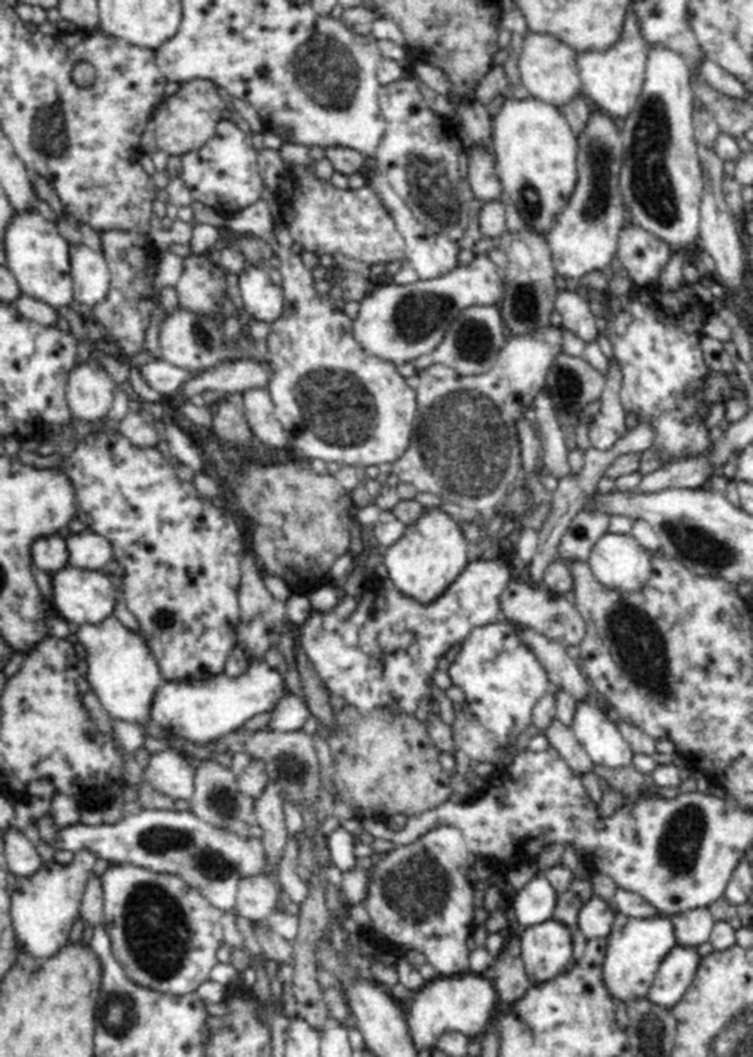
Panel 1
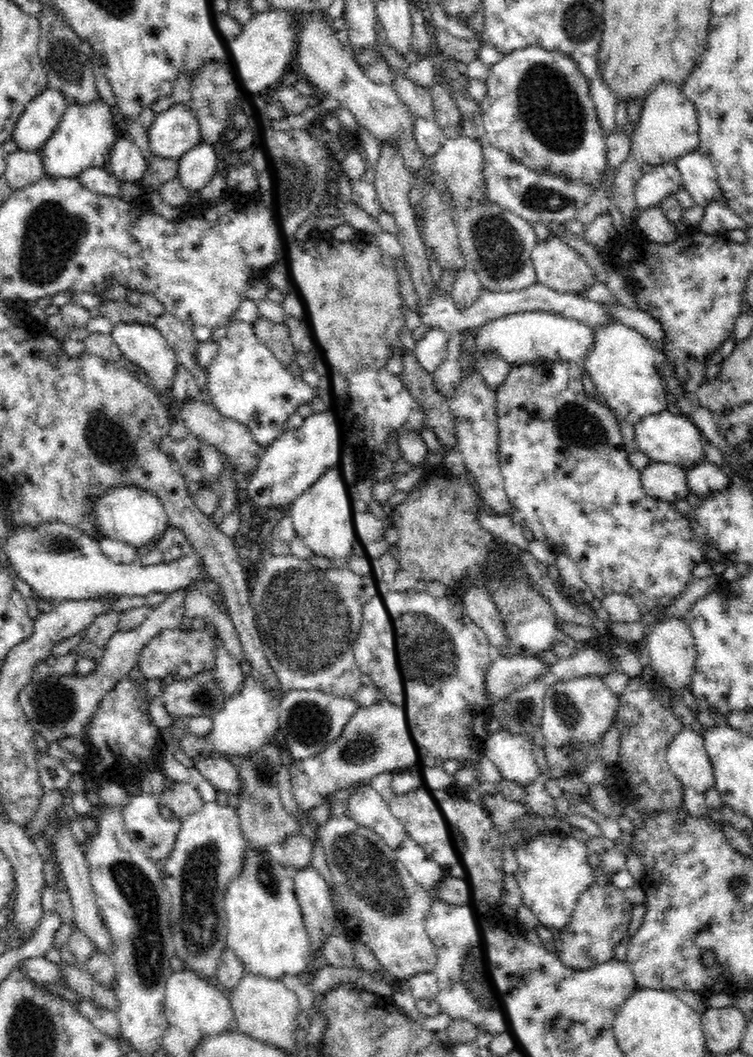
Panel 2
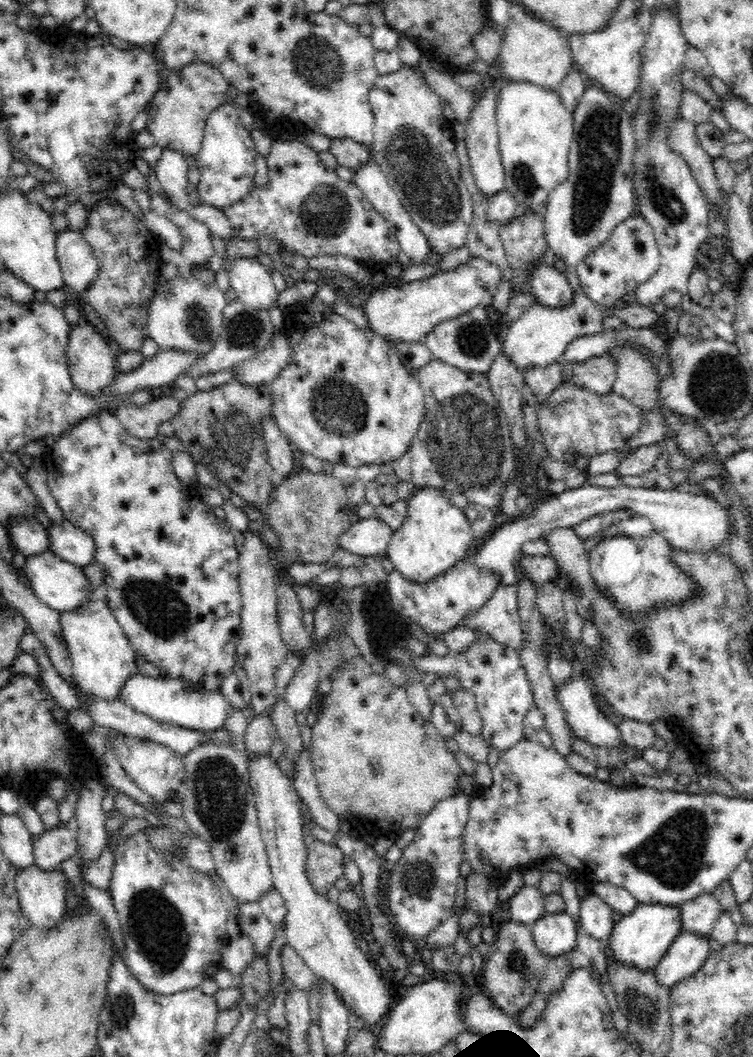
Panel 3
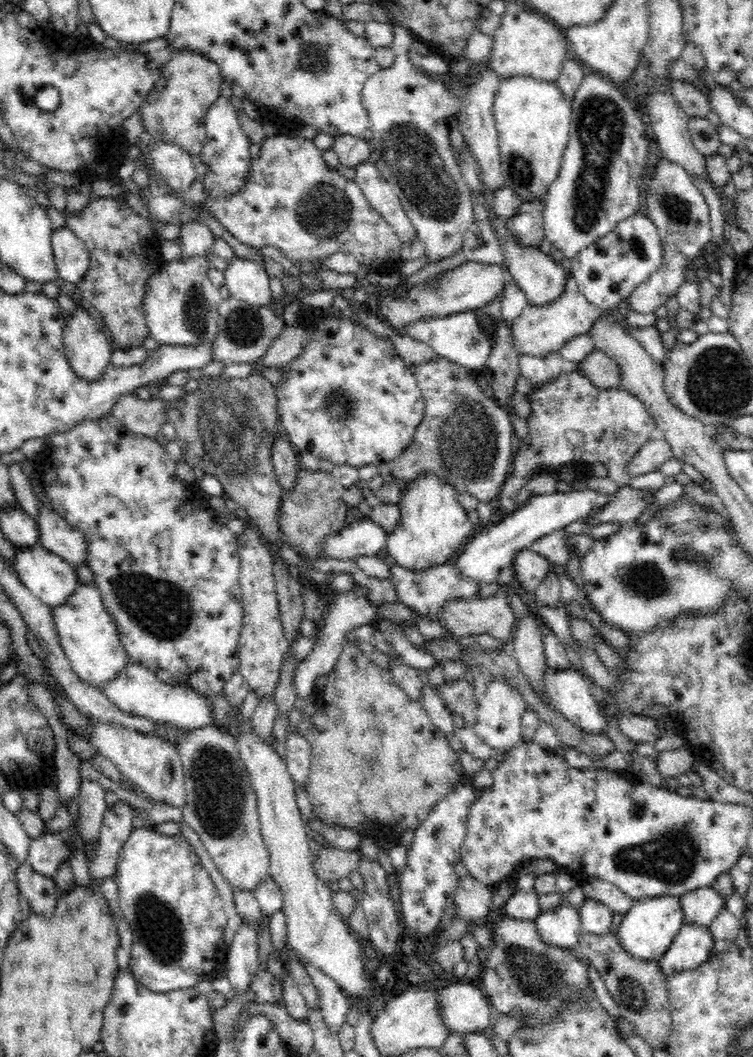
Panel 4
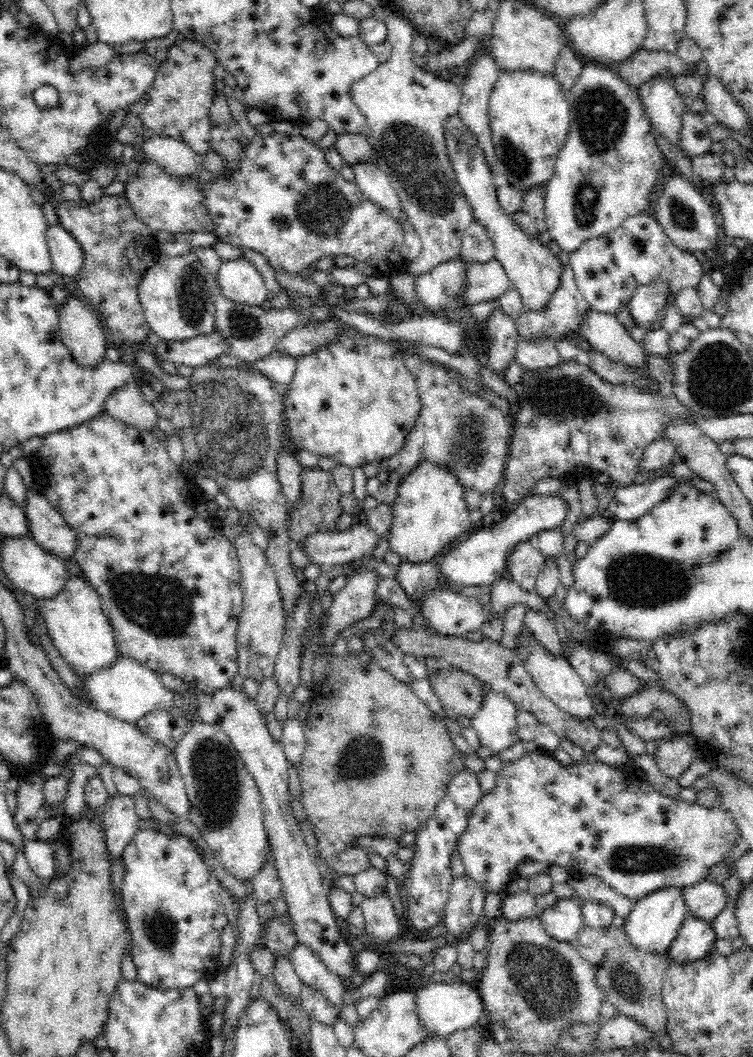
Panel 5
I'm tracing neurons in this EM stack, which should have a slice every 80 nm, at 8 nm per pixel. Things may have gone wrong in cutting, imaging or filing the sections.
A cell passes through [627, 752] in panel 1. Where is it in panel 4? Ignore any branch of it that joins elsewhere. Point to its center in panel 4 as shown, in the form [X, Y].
[567, 689]

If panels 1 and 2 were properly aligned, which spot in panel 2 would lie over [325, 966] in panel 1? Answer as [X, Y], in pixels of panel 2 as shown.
[375, 91]

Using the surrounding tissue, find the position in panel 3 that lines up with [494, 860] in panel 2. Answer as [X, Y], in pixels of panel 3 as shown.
[280, 189]

